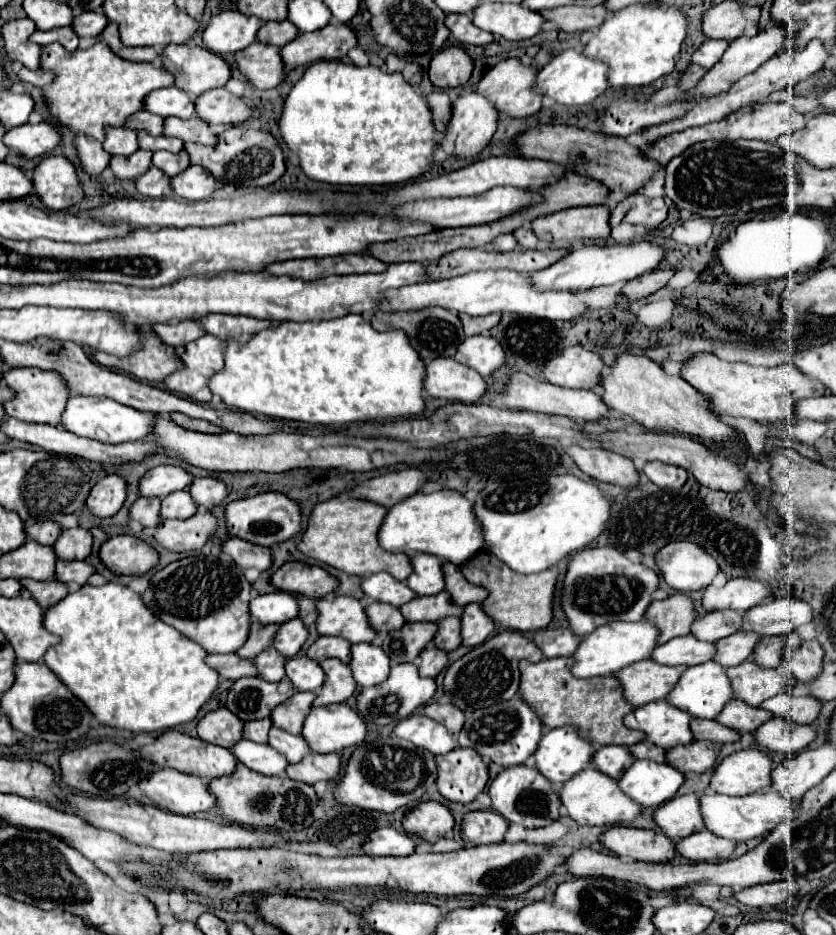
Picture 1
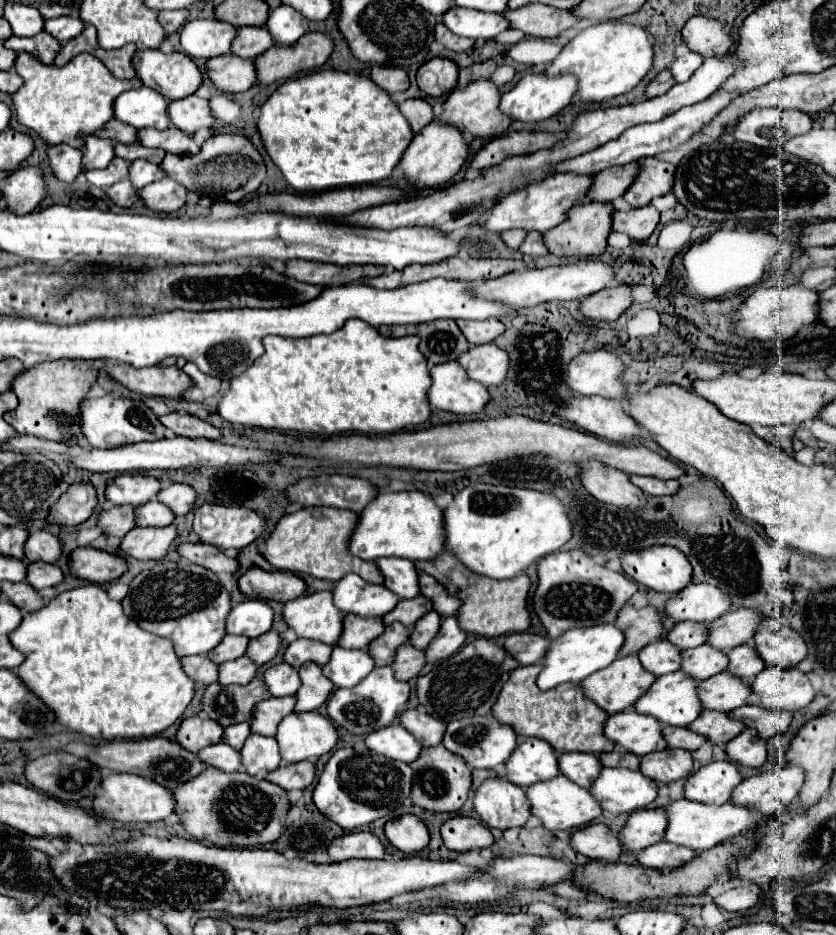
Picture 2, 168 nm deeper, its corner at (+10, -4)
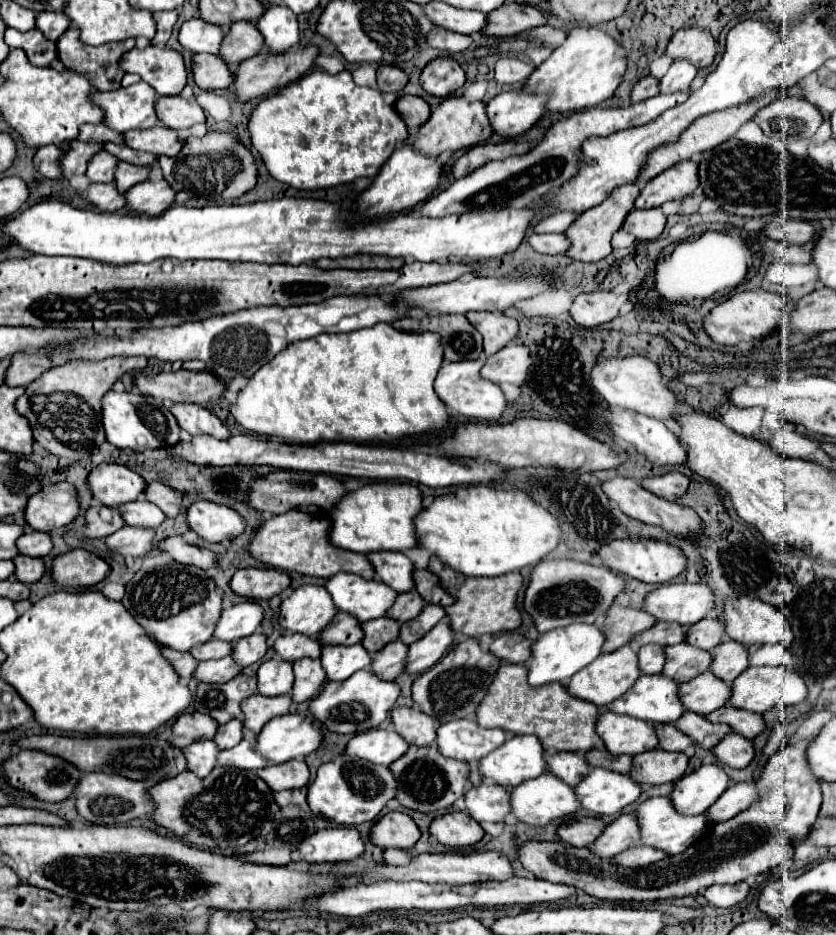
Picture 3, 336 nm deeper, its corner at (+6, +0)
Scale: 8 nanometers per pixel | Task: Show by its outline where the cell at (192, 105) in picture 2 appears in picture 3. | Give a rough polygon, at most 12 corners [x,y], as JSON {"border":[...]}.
{"border":[[160,96],[158,120],[172,130],[206,122],[194,98]]}

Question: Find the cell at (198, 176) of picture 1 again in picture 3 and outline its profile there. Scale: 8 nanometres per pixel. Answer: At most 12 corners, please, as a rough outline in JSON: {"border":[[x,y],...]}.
{"border":[[166,180],[134,184],[126,206],[158,216],[174,204],[176,192]]}

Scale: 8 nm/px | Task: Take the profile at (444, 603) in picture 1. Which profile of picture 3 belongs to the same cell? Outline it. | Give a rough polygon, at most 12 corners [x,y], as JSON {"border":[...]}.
{"border":[[410,590],[398,594],[386,612],[396,622],[418,616],[424,608],[422,596]]}

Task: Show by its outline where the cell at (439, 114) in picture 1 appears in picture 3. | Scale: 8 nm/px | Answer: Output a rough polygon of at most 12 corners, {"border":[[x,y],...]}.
{"border":[[400,96],[394,108],[408,128],[430,118],[418,96]]}

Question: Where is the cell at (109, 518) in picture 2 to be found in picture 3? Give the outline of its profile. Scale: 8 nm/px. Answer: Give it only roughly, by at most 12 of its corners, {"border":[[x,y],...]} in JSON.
{"border":[[86,510],[88,538],[106,538],[124,526],[118,510]]}

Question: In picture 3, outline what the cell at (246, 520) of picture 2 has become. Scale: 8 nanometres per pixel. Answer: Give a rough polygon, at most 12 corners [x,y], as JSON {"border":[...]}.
{"border":[[206,500],[186,512],[190,530],[206,542],[244,532],[236,510]]}

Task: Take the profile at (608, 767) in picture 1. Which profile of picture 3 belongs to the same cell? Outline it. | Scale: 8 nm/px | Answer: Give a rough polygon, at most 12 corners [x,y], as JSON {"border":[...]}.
{"border":[[578,752],[546,754],[546,772],[570,786],[590,766]]}

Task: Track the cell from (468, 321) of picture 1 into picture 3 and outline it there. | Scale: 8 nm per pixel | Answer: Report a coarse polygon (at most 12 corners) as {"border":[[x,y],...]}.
{"border":[[468,312],[492,356],[518,334],[518,322],[504,314]]}

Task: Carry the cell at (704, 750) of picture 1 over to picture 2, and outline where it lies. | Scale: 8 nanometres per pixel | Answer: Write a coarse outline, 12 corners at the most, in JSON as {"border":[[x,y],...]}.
{"border":[[680,748],[652,752],[640,770],[662,784],[690,776],[694,760]]}

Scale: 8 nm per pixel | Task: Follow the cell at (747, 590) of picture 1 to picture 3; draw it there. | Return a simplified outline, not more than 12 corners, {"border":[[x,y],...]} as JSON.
{"border":[[662,584],[644,598],[660,622],[690,626],[714,606],[704,584]]}

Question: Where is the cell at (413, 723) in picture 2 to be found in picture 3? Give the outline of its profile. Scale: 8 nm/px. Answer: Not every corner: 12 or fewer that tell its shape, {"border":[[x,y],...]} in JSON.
{"border":[[416,708],[392,710],[394,730],[432,746],[436,722]]}

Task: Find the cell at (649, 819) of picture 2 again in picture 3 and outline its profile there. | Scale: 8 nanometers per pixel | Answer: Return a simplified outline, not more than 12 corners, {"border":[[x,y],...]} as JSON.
{"border":[[622,814],[590,844],[612,858],[636,842],[634,814]]}

